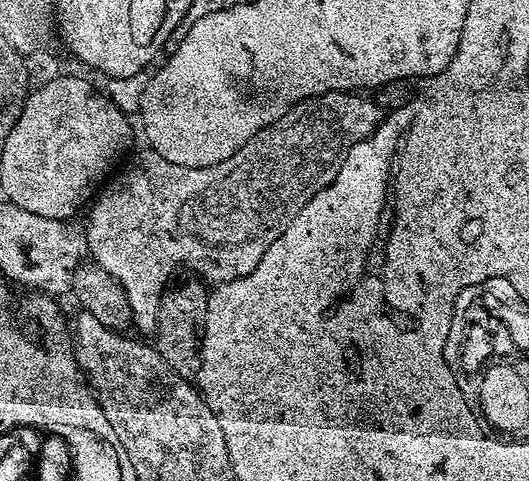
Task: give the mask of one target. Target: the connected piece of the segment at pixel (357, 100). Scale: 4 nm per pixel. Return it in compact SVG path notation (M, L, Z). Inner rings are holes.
M347 90L316 94L313 98L307 98L306 101L292 106L281 118L275 118L266 128L262 128L254 136L250 136L250 140L246 140L246 144L239 146L229 158L218 164L210 164L206 168L186 168L182 164L170 164L170 160L158 156L151 148L144 148L141 154L134 155L124 167L121 165L103 183L102 189L95 195L91 205L87 207L88 226L85 225L83 231L88 241L91 261L97 262L102 268L106 268L106 272L110 272L112 279L117 282L128 297L128 304L132 313L131 325L137 326L140 330L148 330L148 332L155 331L156 317L160 311L160 300L165 291L169 289L170 283L173 281L171 278L175 276L176 270L189 270L192 273L189 275L208 284L238 280L242 276L254 272L254 268L258 266L258 260L262 260L262 256L266 256L266 248L270 248L270 244L274 244L274 240L278 240L278 236L290 224L290 220L294 220L294 216L298 216L298 212L302 212L306 203L318 192L322 192L322 188L330 185L334 176L338 176L338 166L344 163L344 157L350 152L350 148L354 148L354 144L369 138L384 121L385 111L380 111L379 104L371 102L368 98L371 97L360 92L349 92ZM312 157L316 157L316 162L320 166L308 166L312 162Z

